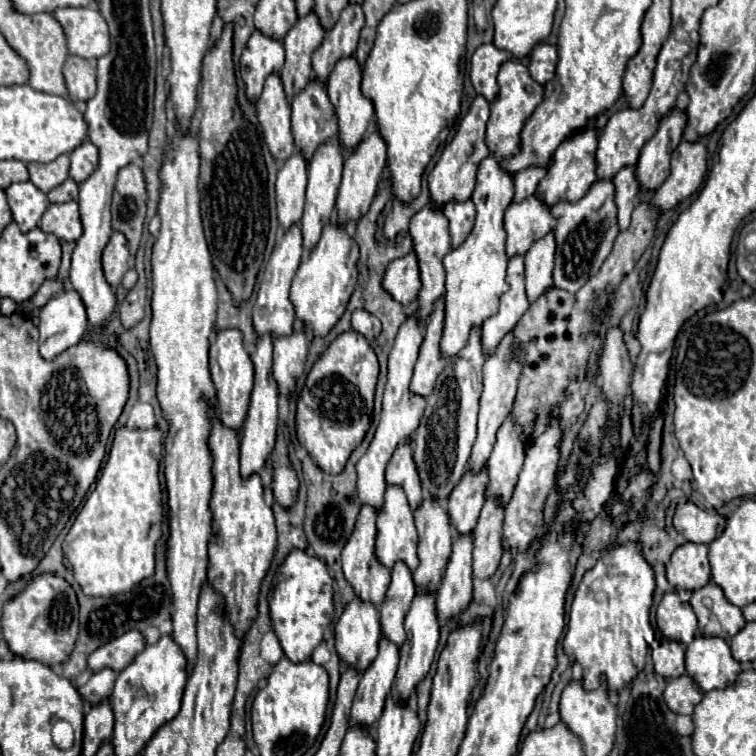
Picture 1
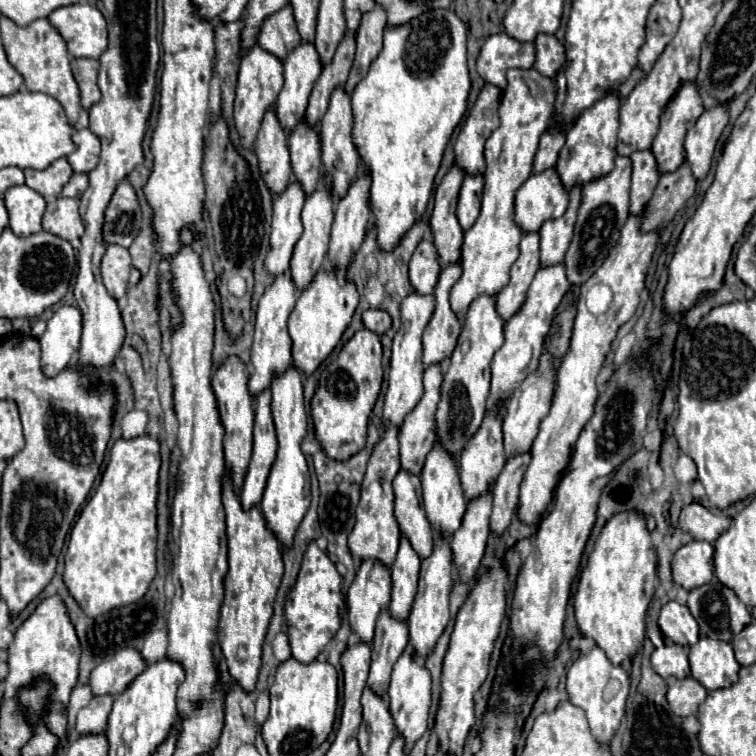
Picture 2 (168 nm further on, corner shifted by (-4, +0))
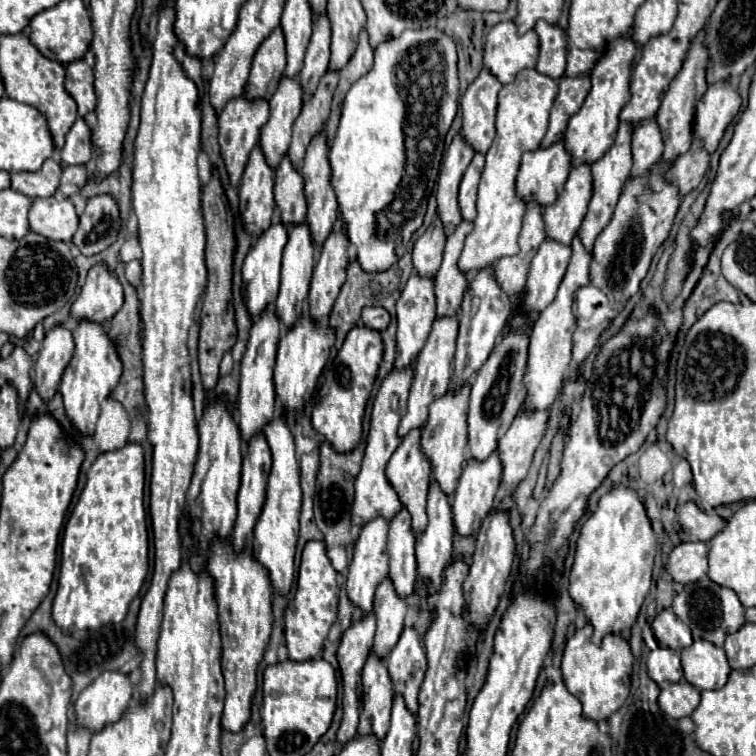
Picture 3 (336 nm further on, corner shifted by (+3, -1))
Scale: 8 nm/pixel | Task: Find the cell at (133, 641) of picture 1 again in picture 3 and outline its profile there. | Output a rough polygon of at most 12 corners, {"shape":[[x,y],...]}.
{"shape":[[119,671],[101,673],[81,691],[75,727],[113,725],[135,687]]}

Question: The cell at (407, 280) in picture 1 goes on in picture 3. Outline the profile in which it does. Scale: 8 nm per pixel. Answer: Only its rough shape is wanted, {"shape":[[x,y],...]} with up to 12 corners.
{"shape":[[437,217],[413,245],[413,265],[423,277],[443,261],[445,225]]}

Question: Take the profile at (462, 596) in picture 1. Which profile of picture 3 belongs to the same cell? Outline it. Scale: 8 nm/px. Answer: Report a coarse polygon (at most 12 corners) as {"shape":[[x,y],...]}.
{"shape":[[501,459],[465,461],[451,501],[455,529],[479,531],[493,509]]}

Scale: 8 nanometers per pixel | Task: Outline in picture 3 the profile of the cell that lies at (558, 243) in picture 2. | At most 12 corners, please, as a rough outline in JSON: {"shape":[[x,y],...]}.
{"shape":[[591,165],[571,169],[543,209],[547,237],[571,245],[593,197]]}

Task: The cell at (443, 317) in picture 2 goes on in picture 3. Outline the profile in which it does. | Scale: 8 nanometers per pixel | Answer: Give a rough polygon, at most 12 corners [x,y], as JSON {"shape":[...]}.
{"shape":[[471,221],[447,237],[435,275],[437,315],[455,315],[467,287],[457,261]]}

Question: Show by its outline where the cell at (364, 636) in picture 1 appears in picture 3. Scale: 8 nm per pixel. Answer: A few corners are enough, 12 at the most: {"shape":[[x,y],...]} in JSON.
{"shape":[[385,517],[367,521],[355,543],[347,593],[363,613],[389,573]]}

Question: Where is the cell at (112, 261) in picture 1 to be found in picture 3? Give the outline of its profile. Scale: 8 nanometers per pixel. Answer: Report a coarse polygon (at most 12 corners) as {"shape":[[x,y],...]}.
{"shape":[[95,265],[71,319],[103,325],[123,305],[123,287]]}

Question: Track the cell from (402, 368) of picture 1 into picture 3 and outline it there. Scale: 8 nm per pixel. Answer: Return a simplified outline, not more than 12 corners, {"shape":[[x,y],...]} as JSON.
{"shape":[[413,273],[397,301],[397,359],[409,367],[435,321],[435,281]]}

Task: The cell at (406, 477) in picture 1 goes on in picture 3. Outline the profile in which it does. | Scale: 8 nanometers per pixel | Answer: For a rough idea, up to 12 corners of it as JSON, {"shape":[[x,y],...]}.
{"shape":[[457,315],[433,321],[399,435],[427,421],[451,383]]}

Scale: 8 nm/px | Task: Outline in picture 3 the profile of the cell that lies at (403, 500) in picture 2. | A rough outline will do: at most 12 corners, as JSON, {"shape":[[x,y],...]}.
{"shape":[[423,427],[411,429],[387,465],[421,535],[431,463],[421,451]]}

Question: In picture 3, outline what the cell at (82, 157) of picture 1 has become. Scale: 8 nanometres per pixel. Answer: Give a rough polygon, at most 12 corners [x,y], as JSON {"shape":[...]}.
{"shape":[[77,117],[61,149],[65,165],[91,161],[91,129]]}

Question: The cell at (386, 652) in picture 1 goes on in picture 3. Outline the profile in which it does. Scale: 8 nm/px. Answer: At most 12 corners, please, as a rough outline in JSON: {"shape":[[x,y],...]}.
{"shape":[[385,577],[375,591],[373,651],[387,657],[403,631],[407,601]]}

